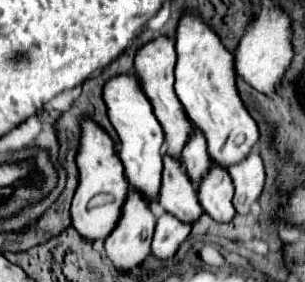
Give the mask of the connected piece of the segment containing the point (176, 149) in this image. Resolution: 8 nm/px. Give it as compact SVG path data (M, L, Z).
M158 36L158 38L150 40L136 52L136 58L134 58L134 72L140 78L142 88L154 106L154 114L166 132L168 154L176 154L176 158L180 158L184 142L188 140L188 136L192 132L192 124L186 118L184 108L174 94L174 66L176 66L176 48L174 48L172 36Z

